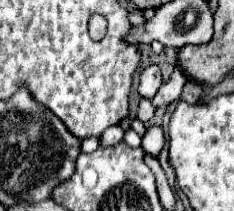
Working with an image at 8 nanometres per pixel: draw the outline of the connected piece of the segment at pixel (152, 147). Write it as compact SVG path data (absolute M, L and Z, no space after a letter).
M158 125L148 127L146 133L144 133L144 137L142 137L142 149L144 149L146 153L152 153L152 157L158 157L162 145L164 145L162 127L158 127Z

